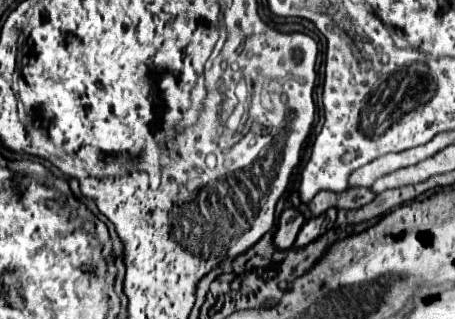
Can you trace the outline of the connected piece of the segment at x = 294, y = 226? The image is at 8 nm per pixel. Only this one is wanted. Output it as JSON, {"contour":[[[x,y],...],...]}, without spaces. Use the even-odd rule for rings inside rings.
{"contour":[[[292,207],[286,209],[280,215],[276,233],[272,237],[272,243],[276,245],[276,249],[290,249],[296,241],[296,235],[298,235],[302,223],[304,223],[304,217],[296,209],[292,209]]]}

